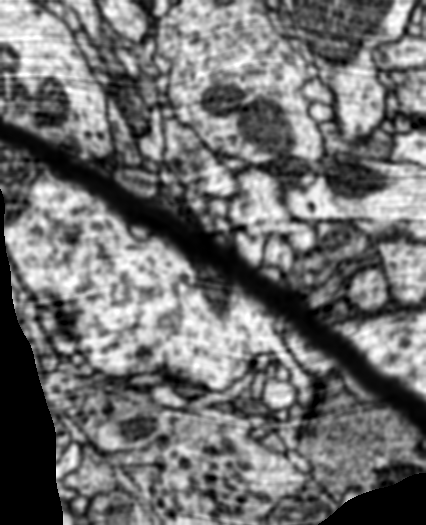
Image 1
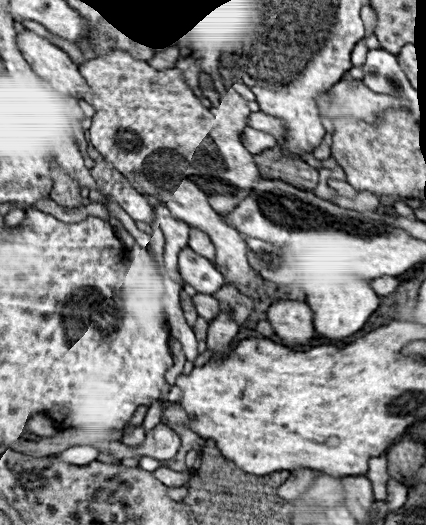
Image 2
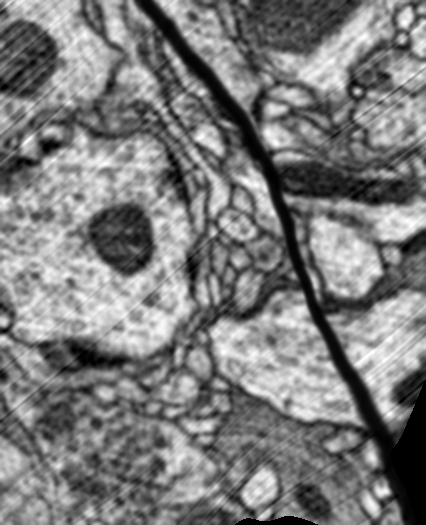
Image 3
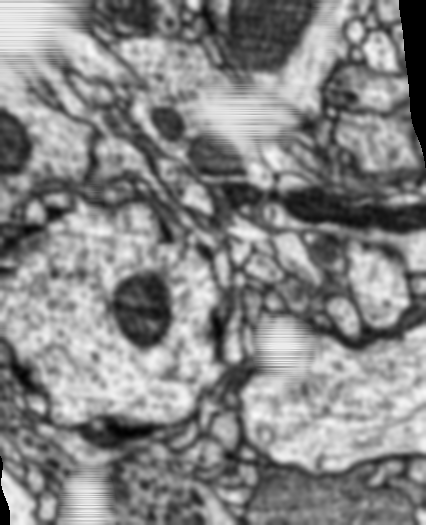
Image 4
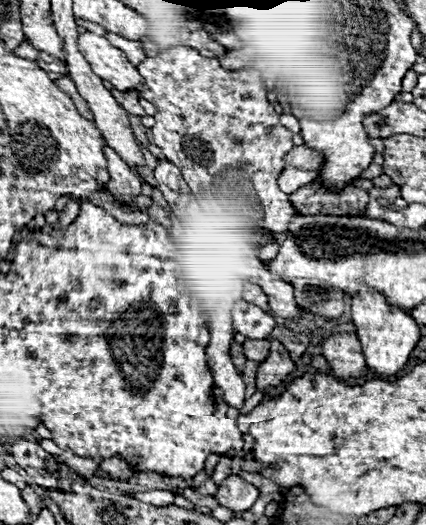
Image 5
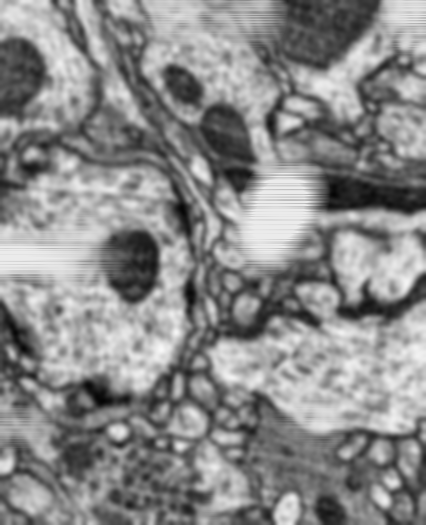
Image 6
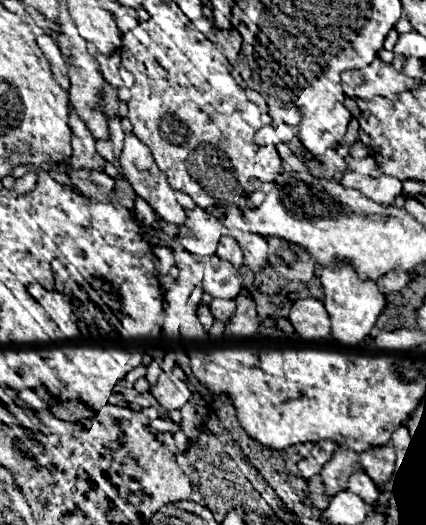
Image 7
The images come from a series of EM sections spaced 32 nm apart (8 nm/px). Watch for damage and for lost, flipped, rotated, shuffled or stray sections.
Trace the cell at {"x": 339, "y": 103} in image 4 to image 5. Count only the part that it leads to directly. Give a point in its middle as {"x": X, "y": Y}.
{"x": 401, "y": 118}

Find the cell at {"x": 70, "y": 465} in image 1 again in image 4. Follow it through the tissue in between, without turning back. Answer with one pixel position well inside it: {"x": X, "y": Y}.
{"x": 50, "y": 504}

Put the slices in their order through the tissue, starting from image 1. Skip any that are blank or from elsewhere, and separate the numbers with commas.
1, 7, 5, 2, 6, 3, 4

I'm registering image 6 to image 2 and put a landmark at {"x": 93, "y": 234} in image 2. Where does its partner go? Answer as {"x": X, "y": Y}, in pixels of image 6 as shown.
{"x": 148, "y": 181}

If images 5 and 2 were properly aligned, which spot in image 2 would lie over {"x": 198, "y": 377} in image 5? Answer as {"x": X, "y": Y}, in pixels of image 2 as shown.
{"x": 157, "y": 329}

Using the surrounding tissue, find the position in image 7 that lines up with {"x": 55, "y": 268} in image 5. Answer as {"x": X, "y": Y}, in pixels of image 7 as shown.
{"x": 17, "y": 227}

